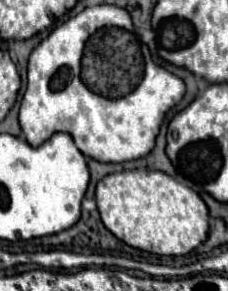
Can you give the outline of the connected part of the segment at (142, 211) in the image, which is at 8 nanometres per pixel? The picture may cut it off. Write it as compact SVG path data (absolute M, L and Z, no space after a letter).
M134 169L106 175L96 185L104 227L130 247L156 255L188 255L208 237L208 207L196 191L162 171Z

